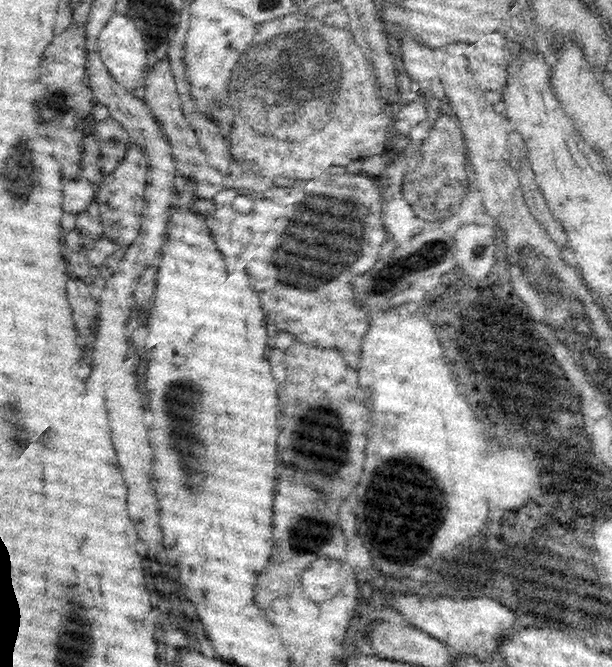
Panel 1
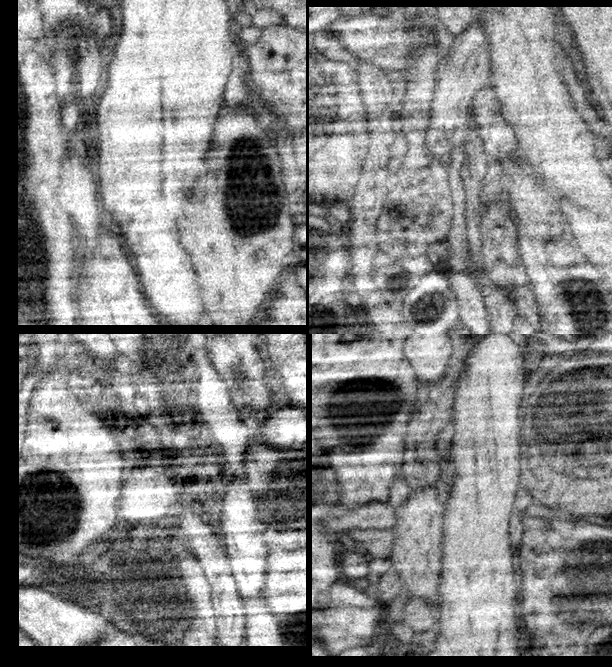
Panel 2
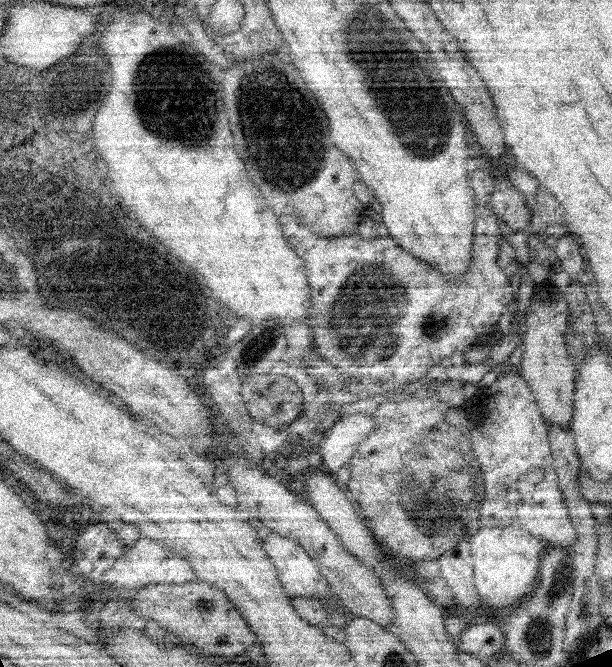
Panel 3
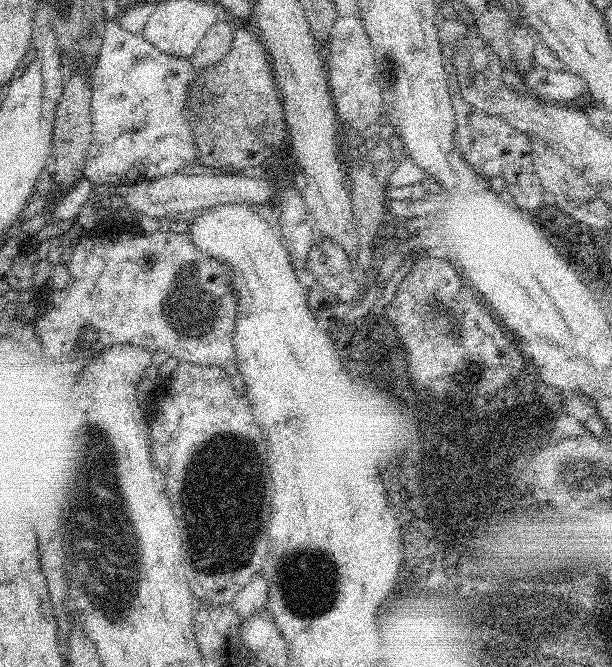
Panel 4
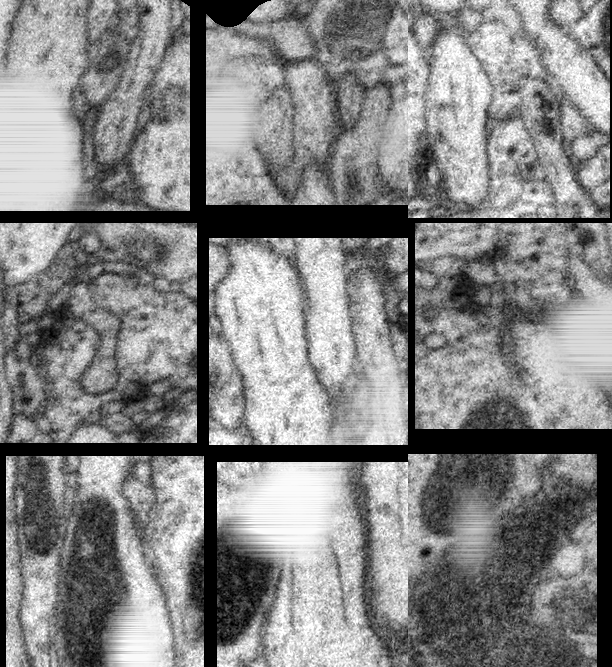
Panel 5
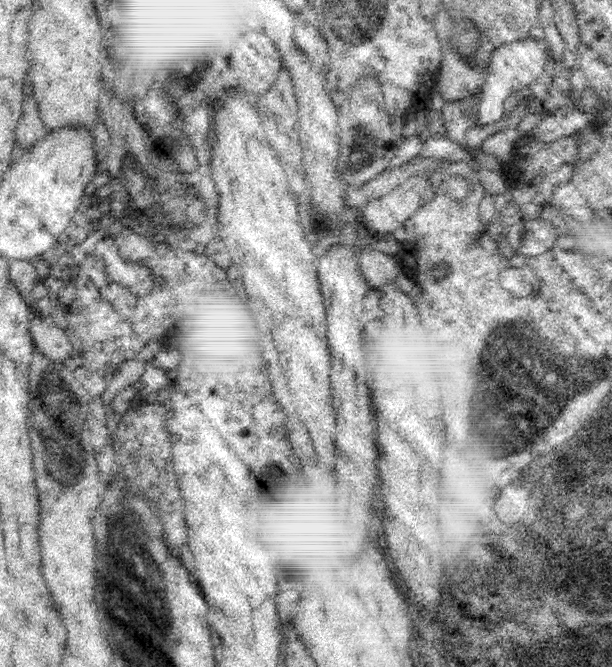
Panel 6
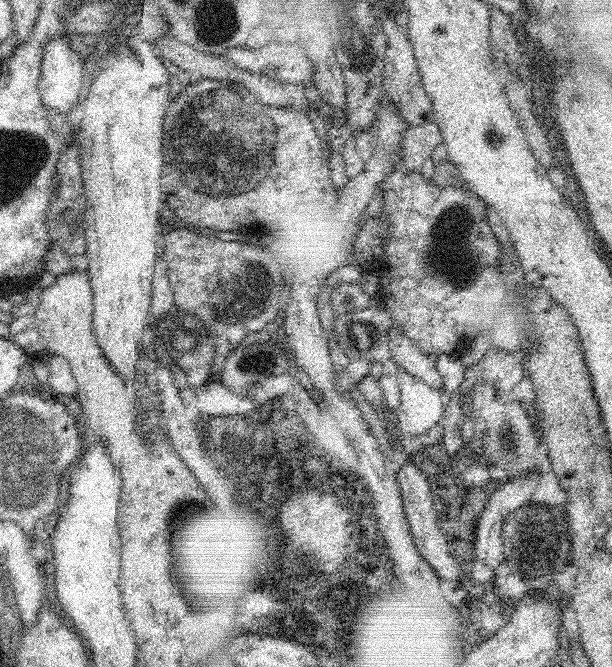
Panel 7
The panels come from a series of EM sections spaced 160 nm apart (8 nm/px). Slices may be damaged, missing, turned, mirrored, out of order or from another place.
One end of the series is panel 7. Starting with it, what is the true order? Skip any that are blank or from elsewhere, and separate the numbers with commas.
7, 2, 1, 3, 4, 5, 6

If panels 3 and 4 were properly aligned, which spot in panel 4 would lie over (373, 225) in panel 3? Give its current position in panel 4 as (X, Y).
(169, 376)

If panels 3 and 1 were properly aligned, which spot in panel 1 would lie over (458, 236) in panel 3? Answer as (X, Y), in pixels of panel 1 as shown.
(178, 300)

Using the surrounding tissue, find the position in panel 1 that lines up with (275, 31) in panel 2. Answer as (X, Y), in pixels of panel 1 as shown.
(312, 351)

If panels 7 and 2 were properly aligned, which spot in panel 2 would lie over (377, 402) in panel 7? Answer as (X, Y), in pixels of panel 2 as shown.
(131, 350)

